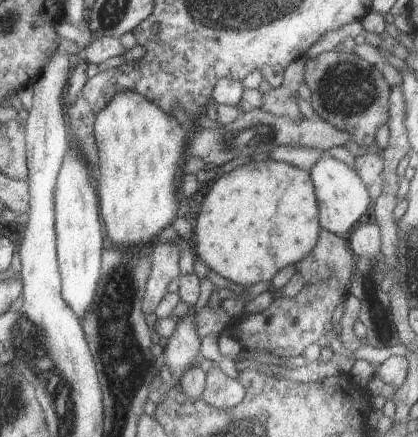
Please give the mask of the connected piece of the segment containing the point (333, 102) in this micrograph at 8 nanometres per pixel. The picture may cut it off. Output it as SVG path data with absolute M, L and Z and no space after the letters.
M348 50L322 52L306 61L304 82L311 90L310 101L317 118L350 132L356 144L374 144L375 131L384 124L388 125L388 118L391 118L390 98L394 88L384 80L381 68L372 66L359 55Z

